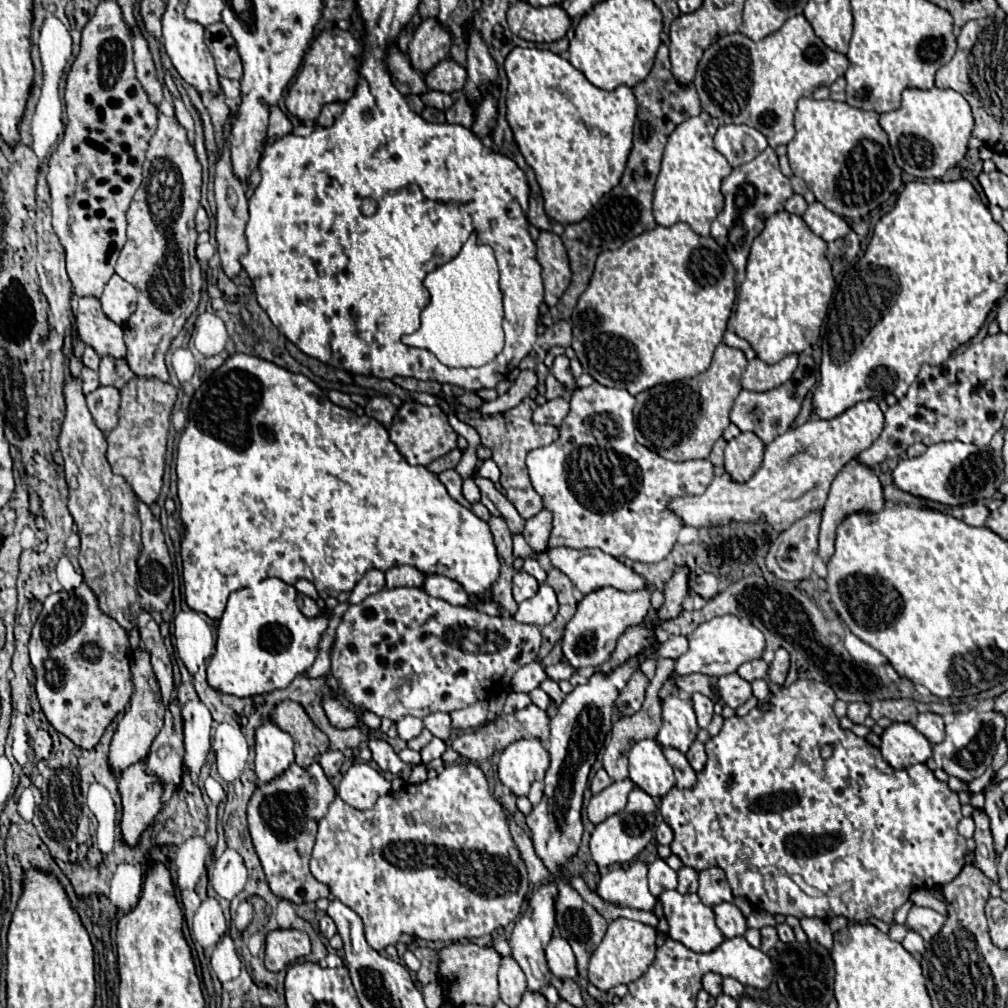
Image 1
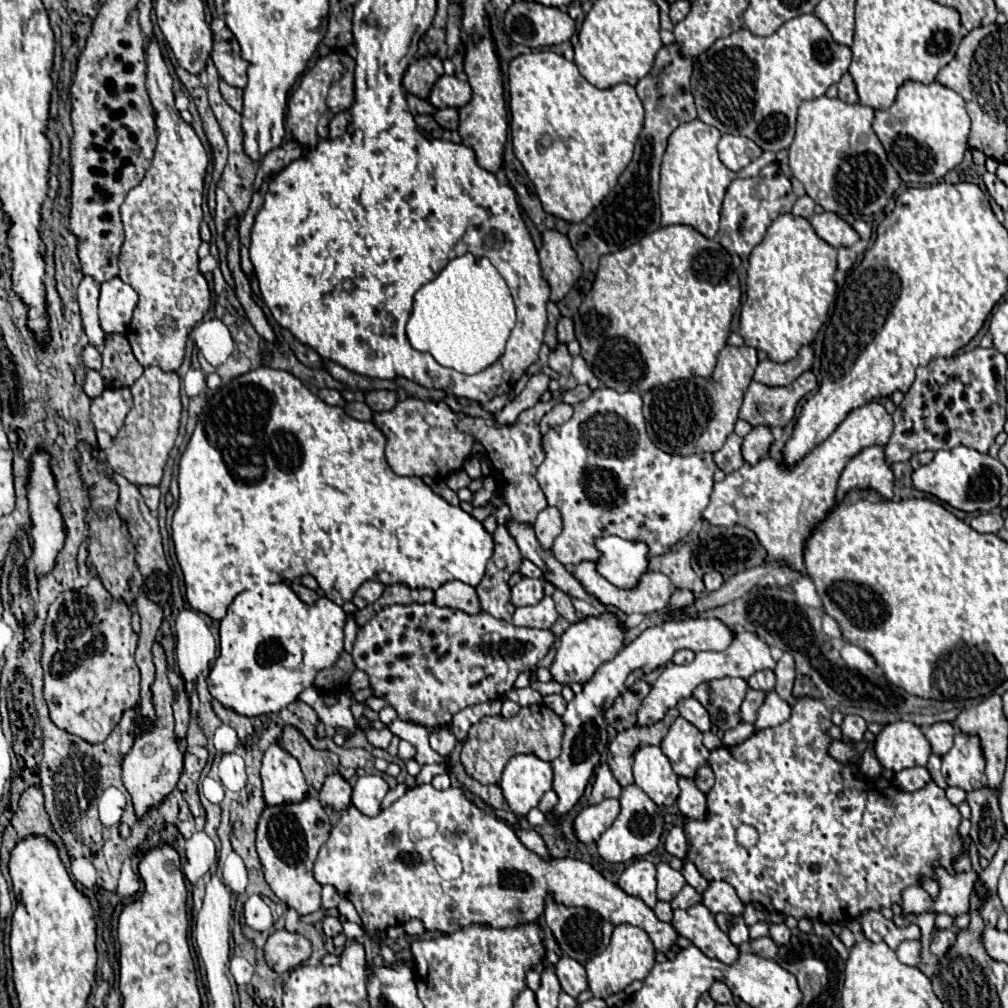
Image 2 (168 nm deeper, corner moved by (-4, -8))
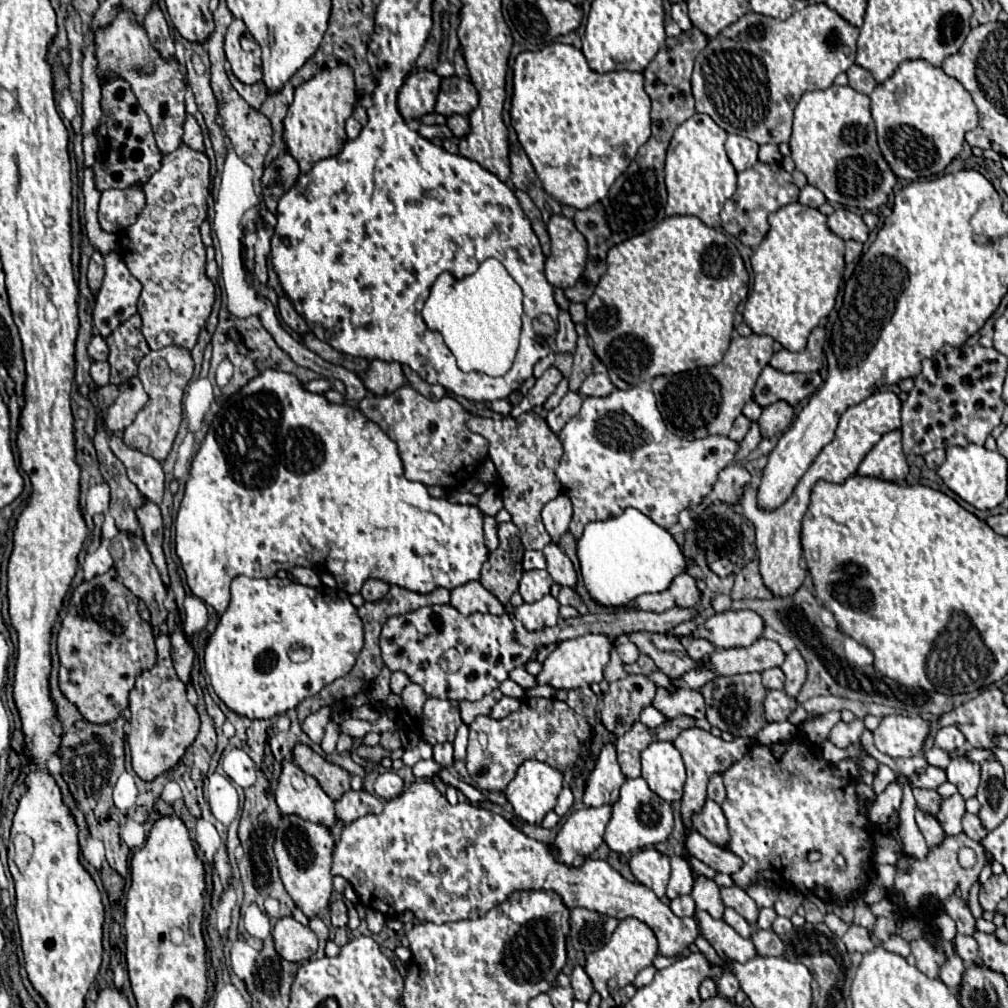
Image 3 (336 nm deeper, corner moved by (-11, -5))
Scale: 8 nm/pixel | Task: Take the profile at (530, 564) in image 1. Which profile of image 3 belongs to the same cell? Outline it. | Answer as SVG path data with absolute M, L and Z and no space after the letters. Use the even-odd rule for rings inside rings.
M525 551L523 555L523 569L545 569L545 555L543 551Z

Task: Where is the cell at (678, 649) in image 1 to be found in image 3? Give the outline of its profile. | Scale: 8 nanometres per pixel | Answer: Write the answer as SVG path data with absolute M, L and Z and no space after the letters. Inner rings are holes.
M693 639L691 641L691 645L687 647L687 653L693 657L693 659L701 659L701 657L705 657L705 655L711 655L711 653L715 653L715 645L713 643L709 643L707 639Z

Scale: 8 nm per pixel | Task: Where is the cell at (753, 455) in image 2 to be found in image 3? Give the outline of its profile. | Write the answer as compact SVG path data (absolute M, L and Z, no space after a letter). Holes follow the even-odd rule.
M777 401L777 403L763 407L763 413L759 417L761 435L773 437L773 435L783 433L783 429L787 429L791 425L793 415L795 415L795 407L789 405L787 401Z

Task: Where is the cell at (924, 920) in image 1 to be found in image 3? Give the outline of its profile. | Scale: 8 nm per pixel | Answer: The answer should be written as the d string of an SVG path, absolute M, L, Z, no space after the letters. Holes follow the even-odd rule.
M957 935L955 937L955 947L957 947L957 955L967 963L975 963L979 959L979 945L973 937L963 937L963 935Z

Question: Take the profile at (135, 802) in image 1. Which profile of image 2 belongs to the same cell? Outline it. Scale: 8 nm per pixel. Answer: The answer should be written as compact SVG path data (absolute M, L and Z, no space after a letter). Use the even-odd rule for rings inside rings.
M154 642L152 654L154 654L154 664L156 664L156 680L152 684L152 702L156 708L156 724L146 734L136 736L134 746L130 748L130 752L126 754L126 758L122 762L122 782L132 798L138 820L144 818L152 808L160 806L170 796L170 792L176 788L176 782L178 782L182 766L184 766L182 764L184 754L180 750L180 744L176 744L176 740L174 740L174 718L172 718L174 692L172 692L172 686L168 684L168 666L166 666L166 656L164 656L162 644Z

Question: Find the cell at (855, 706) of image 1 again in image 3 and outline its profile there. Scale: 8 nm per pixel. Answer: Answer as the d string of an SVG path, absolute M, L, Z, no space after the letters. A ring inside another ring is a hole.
M855 719L853 723L843 723L843 721L839 721L839 723L831 729L831 733L829 733L829 741L831 741L833 745L845 749L845 747L849 747L849 745L859 743L859 737L861 737L863 731L865 731L865 727L863 727L863 721L861 721L861 719Z

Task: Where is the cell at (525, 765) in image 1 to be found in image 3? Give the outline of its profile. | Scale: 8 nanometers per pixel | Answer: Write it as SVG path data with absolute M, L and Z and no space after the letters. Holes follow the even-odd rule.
M525 761L517 777L505 789L507 801L513 805L517 817L531 825L539 825L547 811L551 811L557 803L557 795L561 793L563 775L547 763L541 761Z

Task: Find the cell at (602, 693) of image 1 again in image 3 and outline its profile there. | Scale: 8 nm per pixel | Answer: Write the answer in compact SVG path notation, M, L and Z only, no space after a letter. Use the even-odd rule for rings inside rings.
M723 611L715 613L697 627L693 637L705 637L717 649L749 647L763 635L763 619L755 611Z

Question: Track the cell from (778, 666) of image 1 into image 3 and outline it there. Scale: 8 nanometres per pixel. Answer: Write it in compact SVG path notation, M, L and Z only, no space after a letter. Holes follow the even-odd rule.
M795 649L787 655L785 663L781 665L783 673L785 673L785 693L791 697L797 697L797 693L801 691L805 677L807 677L807 665L801 657L801 653Z

